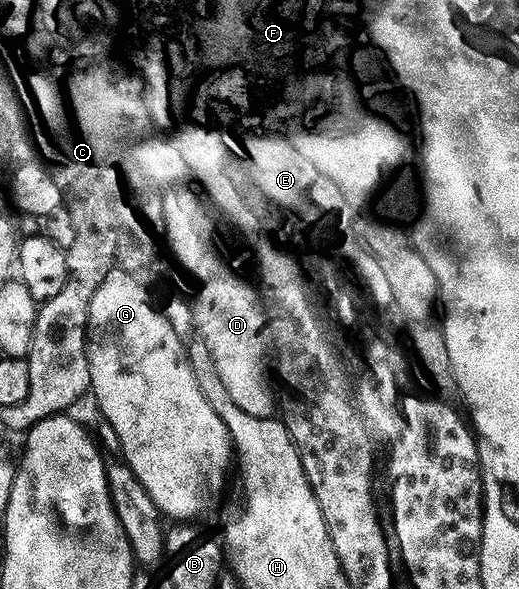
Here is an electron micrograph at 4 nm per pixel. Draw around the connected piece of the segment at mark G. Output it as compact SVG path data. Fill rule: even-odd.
M115 269L108 273L108 277L100 285L100 289L97 289L91 303L89 324L89 357L91 363L92 391L94 395L98 394L98 407L102 410L102 414L100 414L101 418L110 422L112 429L116 431L116 436L119 438L119 445L121 447L121 454L123 456L126 455L124 463L134 471L140 485L151 495L152 501L155 502L161 514L166 517L171 515L174 521L198 521L194 519L200 518L217 501L218 494L226 487L226 474L232 471L232 464L236 459L234 442L230 440L230 434L224 425L224 421L220 421L216 409L212 409L208 397L202 392L200 381L190 364L190 357L186 352L186 346L182 343L182 339L176 333L176 329L172 329L172 325L167 321L161 310L155 304L153 307L150 302L152 302L150 292L140 286L127 271L121 269Z

